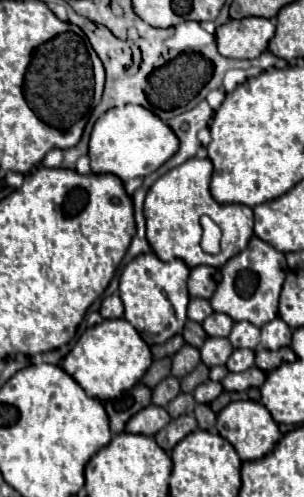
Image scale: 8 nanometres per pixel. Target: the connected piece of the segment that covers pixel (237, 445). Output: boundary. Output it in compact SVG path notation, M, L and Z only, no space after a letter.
M237 400L237 402L227 404L217 414L217 430L225 440L229 440L233 444L233 448L237 450L237 454L243 460L263 458L265 454L269 454L275 448L275 444L281 438L277 422L271 418L269 410L263 404L253 402L253 400Z

